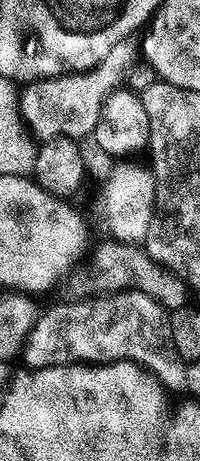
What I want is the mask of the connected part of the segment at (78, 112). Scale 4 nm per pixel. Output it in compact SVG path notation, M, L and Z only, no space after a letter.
M91 72L66 73L31 80L24 89L21 88L18 95L21 120L37 140L60 136L81 139L88 134L91 136L99 128L106 93L105 90L93 89L92 76Z

